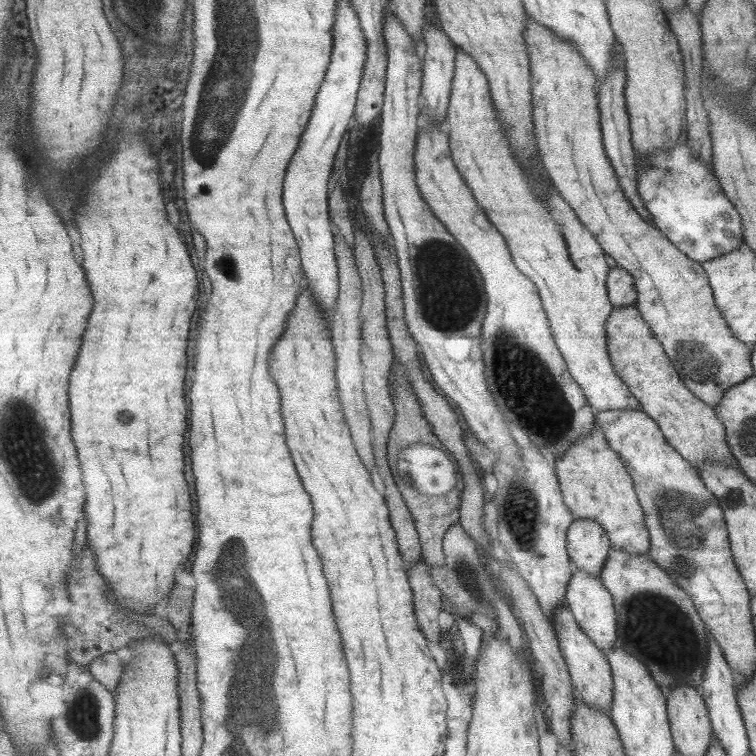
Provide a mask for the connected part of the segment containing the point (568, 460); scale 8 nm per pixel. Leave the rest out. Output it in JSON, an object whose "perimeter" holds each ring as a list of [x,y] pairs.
{"perimeter":[[[595,425],[594,430],[586,435],[560,458],[556,456],[554,460],[568,511],[574,521],[587,519],[600,522],[616,550],[649,556],[650,533],[630,473],[620,456],[608,445],[604,430],[600,426]]]}

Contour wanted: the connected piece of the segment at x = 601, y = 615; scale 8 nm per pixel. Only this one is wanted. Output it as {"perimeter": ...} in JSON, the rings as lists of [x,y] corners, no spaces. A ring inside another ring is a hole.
{"perimeter":[[[574,567],[572,578],[568,582],[565,602],[570,606],[574,618],[582,632],[600,648],[602,654],[606,655],[619,644],[617,638],[617,614],[614,606],[612,594],[608,588],[602,584],[600,576],[594,576],[590,572],[584,572],[580,568]]]}

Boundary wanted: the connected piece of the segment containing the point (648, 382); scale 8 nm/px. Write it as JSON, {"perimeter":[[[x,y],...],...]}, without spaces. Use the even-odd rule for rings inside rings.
{"perimeter":[[[637,306],[614,307],[604,327],[606,327],[607,332],[608,353],[610,353],[610,360],[612,366],[616,369],[616,373],[629,387],[632,395],[640,402],[641,410],[656,421],[666,441],[676,452],[680,453],[698,471],[704,466],[704,460],[722,462],[726,466],[732,466],[732,468],[738,468],[738,470],[742,471],[740,463],[730,453],[726,439],[726,427],[718,419],[719,417],[716,415],[715,408],[699,400],[684,385],[684,381],[680,379],[679,372],[672,366],[672,362],[666,354],[662,343],[654,336],[654,332],[652,332],[648,323],[642,318],[642,314]]]}

